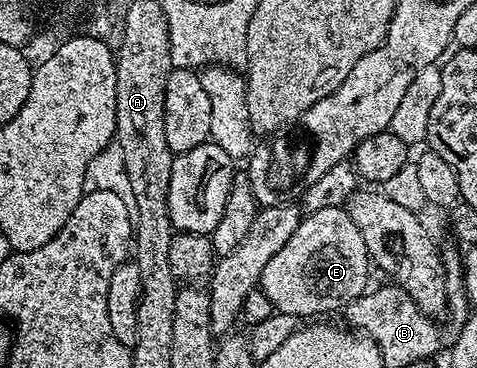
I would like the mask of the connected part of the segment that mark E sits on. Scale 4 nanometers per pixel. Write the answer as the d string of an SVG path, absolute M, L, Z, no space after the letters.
M328 207L302 218L295 233L291 233L291 241L287 241L287 245L283 245L283 249L279 249L271 261L267 261L259 288L270 299L274 312L298 317L325 317L328 311L340 312L348 303L365 294L370 286L369 267L371 269L371 260L367 245L363 245L363 233L359 233L355 221L351 221L348 210L345 207Z

